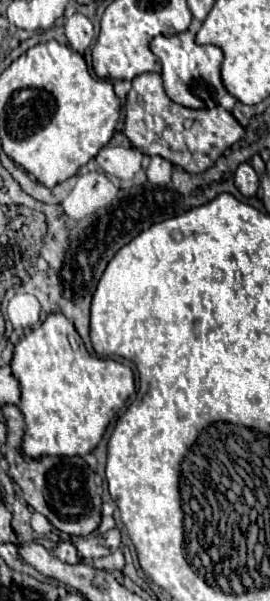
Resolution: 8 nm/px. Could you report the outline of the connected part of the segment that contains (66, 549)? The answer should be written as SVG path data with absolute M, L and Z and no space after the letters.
M59 543L55 549L53 549L53 553L61 559L61 561L65 561L65 563L69 563L69 565L75 565L77 561L79 561L79 557L77 557L77 549L73 547L73 543Z

